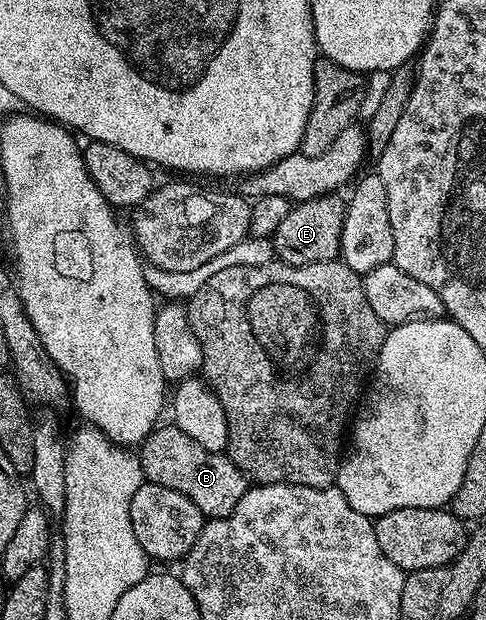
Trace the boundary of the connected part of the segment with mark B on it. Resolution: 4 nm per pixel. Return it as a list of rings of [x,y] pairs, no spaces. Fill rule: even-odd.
[[[173,423],[160,424],[138,446],[137,456],[144,478],[150,484],[169,487],[169,491],[181,491],[202,511],[204,518],[227,517],[241,503],[241,495],[249,488],[249,478],[234,465],[226,452],[205,451],[205,447],[193,443],[185,431]]]

